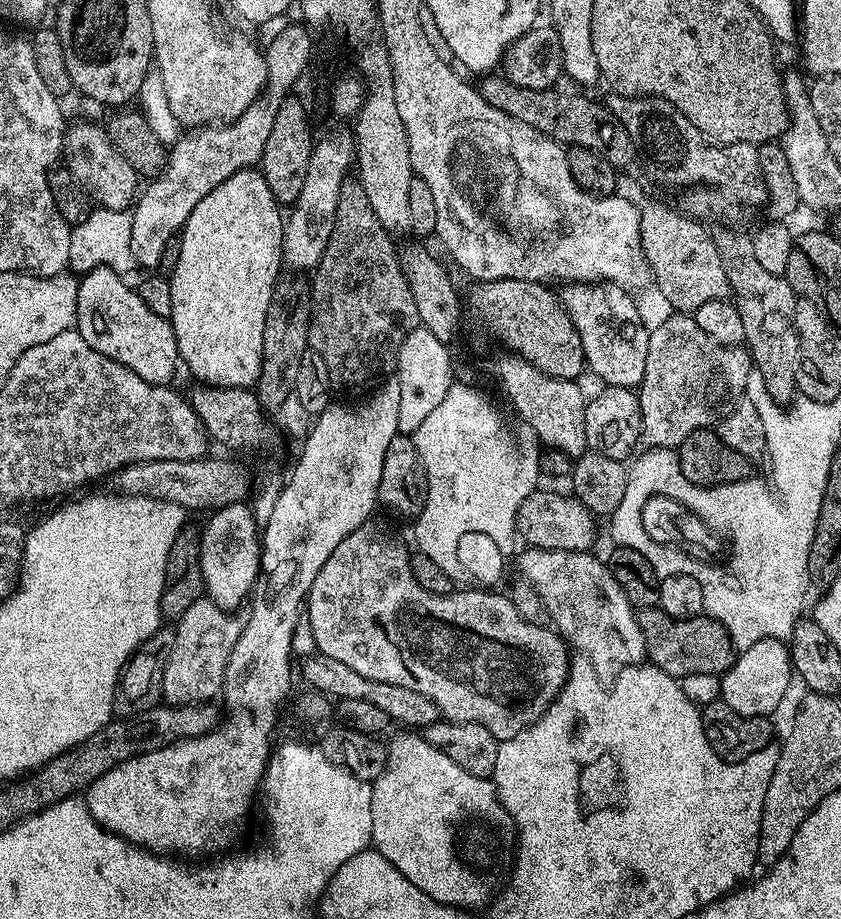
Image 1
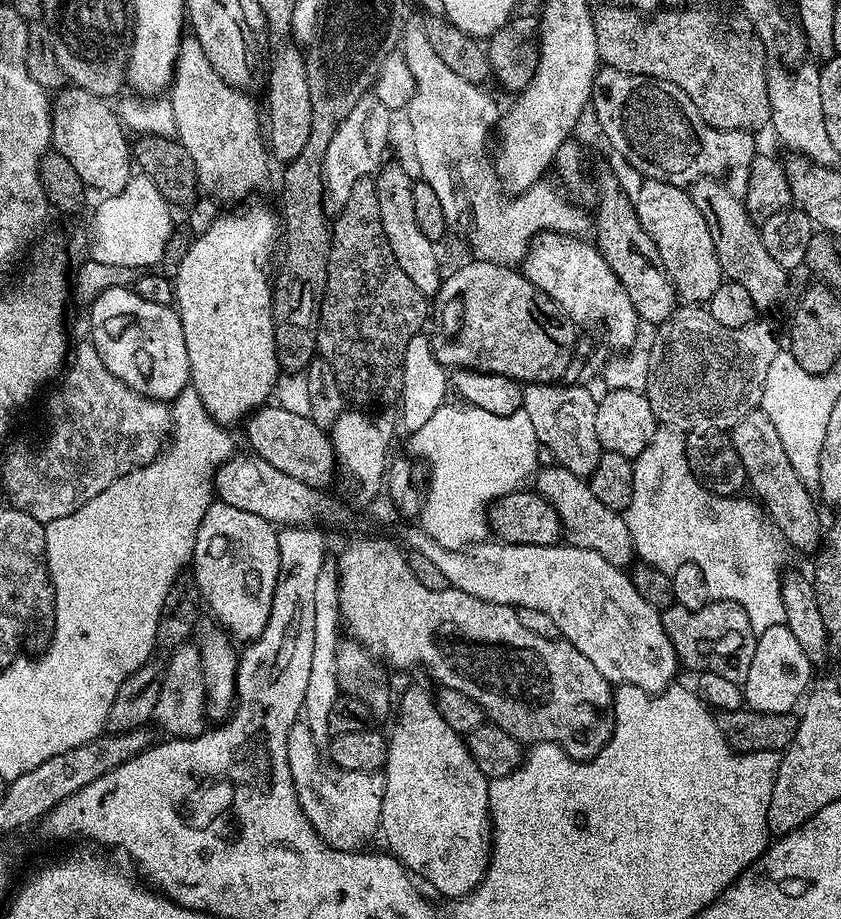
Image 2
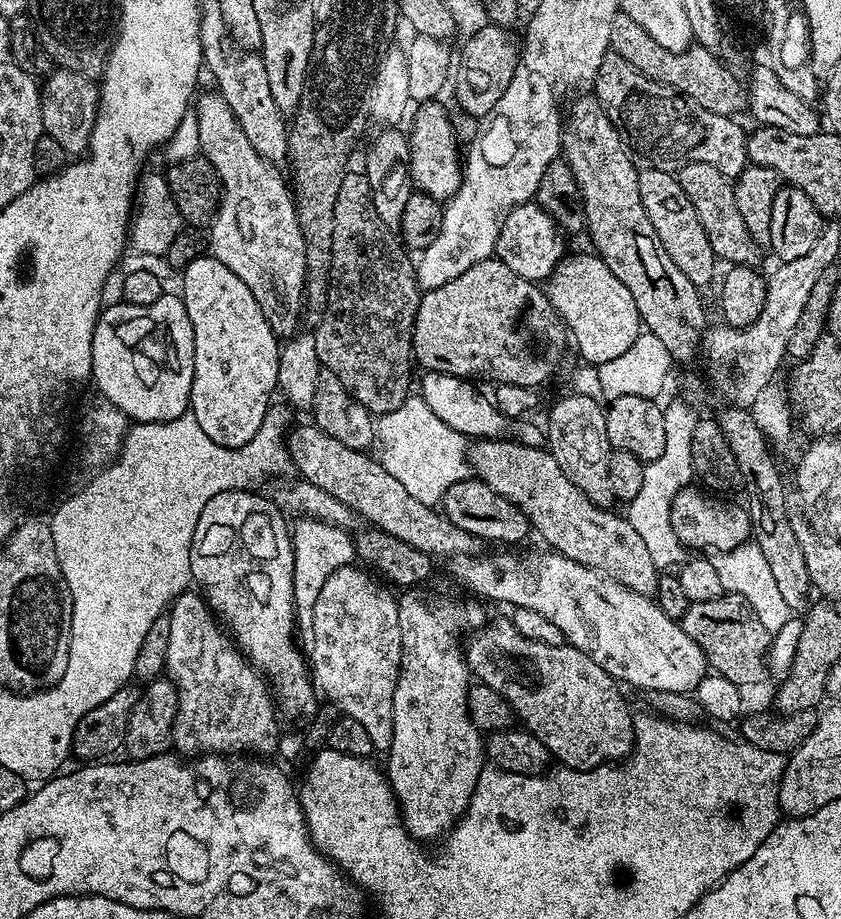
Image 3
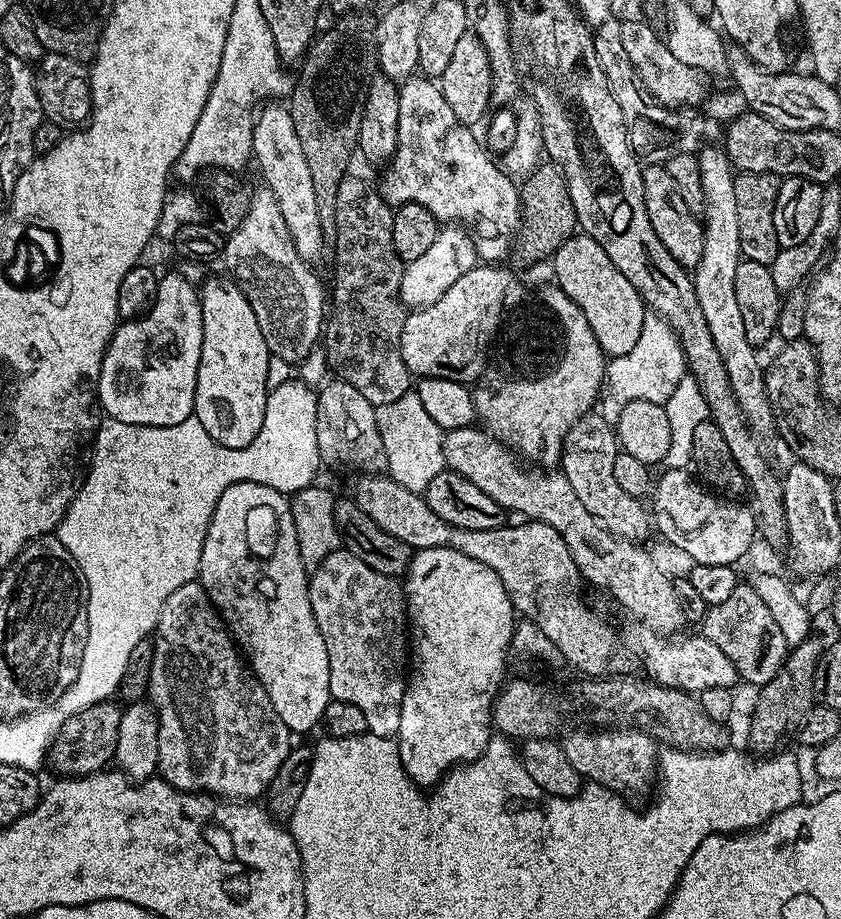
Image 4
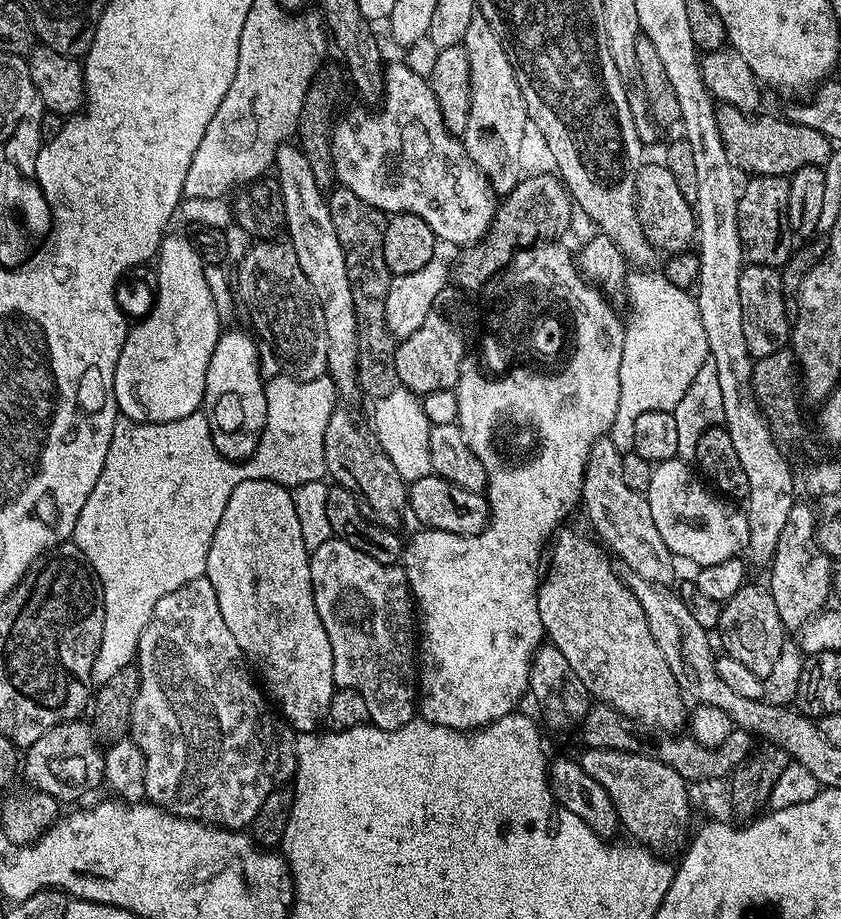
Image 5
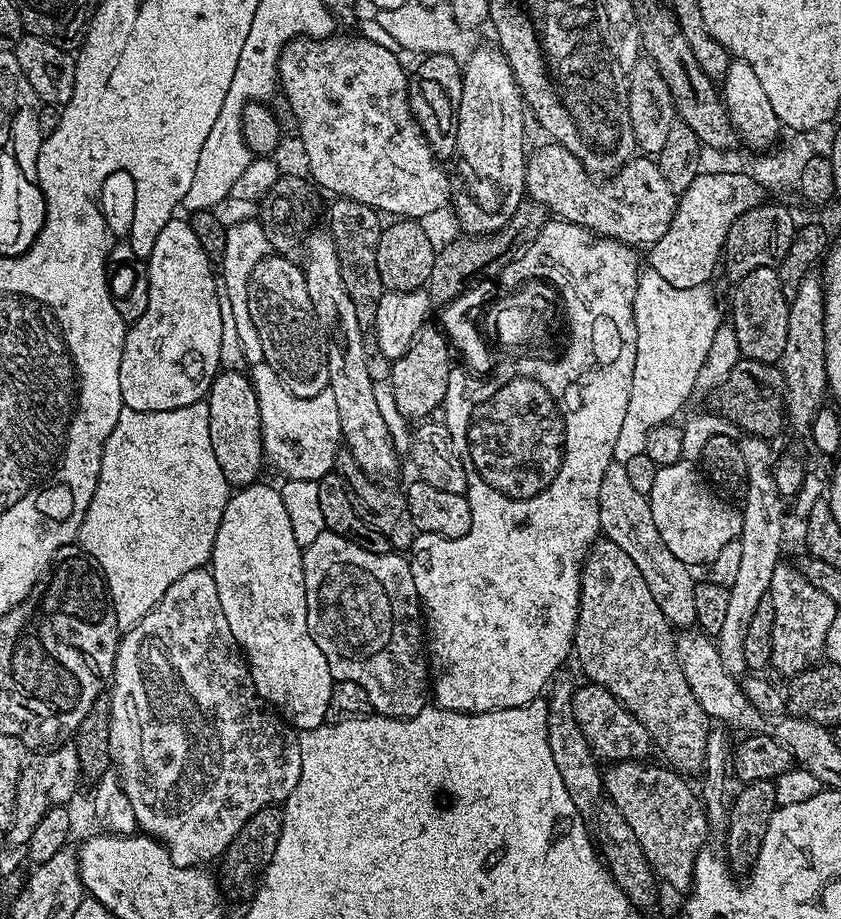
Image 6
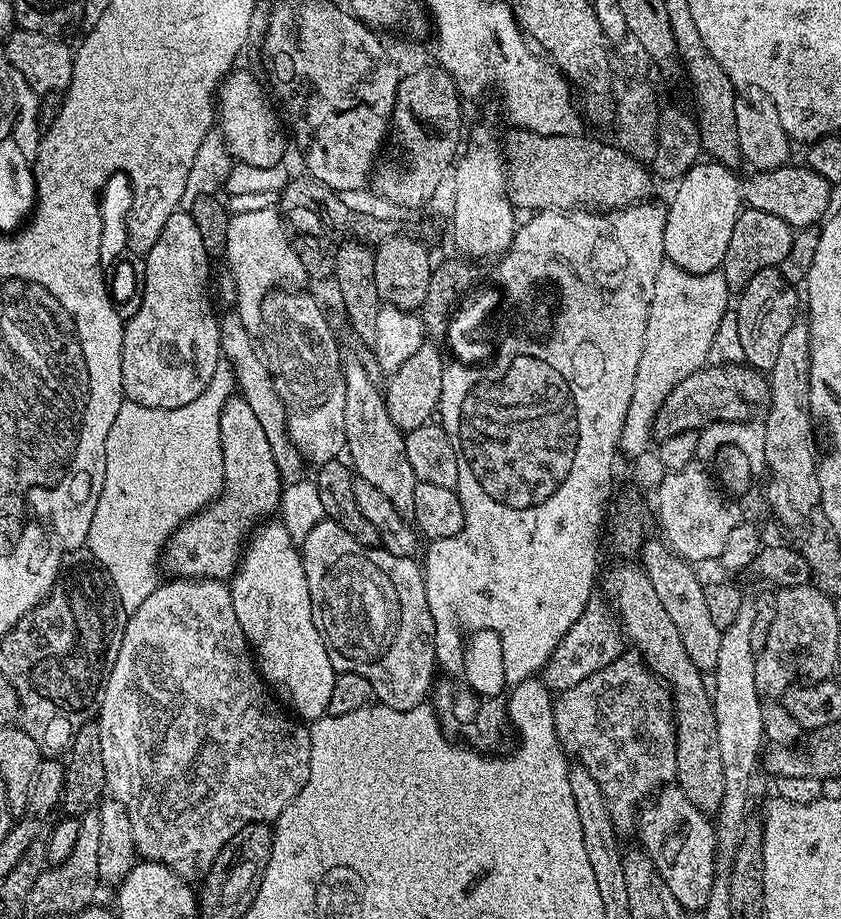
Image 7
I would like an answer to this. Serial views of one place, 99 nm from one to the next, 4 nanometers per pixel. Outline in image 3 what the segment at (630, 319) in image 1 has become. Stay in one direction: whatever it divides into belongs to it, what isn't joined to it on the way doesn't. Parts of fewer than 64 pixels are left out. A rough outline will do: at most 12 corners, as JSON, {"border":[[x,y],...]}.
{"border":[[539,203],[508,212],[495,257],[519,277],[547,281],[566,254]]}

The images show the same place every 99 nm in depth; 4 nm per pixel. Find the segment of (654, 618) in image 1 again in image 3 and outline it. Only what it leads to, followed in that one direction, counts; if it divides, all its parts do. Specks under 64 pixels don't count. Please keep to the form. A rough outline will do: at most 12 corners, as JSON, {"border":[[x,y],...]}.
{"border":[[742,596],[689,603],[678,623],[713,673],[765,671],[770,633]]}

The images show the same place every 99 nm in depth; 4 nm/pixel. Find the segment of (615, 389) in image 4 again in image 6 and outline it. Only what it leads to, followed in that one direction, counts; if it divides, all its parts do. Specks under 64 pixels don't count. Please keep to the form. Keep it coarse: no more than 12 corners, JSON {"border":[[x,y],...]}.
{"border":[[636,287],[636,357],[613,461],[675,421],[722,325],[711,287]]}

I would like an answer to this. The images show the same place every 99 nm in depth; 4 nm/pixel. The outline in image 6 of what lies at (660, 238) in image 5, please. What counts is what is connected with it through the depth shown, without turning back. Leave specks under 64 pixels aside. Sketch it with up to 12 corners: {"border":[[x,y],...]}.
{"border":[[570,150],[527,157],[525,193],[553,217],[633,246],[678,196],[655,159],[599,180]]}

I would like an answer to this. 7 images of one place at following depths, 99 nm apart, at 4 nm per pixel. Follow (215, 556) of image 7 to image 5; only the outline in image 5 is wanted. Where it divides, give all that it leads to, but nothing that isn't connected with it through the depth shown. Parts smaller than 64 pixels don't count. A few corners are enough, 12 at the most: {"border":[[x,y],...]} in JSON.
{"border":[[225,331],[206,370],[204,418],[233,462],[268,413],[262,353]]}

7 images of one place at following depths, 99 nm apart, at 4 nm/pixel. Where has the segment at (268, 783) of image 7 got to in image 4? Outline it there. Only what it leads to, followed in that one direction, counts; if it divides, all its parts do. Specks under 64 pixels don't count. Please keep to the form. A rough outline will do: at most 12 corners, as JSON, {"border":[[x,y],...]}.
{"border":[[196,580],[164,598],[159,775],[232,802],[294,747]]}

